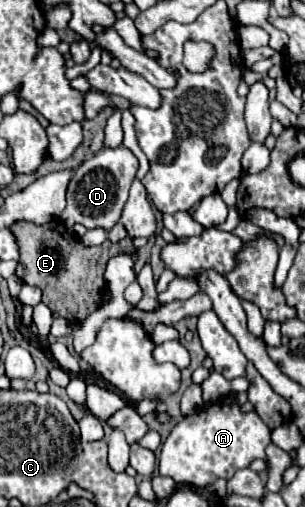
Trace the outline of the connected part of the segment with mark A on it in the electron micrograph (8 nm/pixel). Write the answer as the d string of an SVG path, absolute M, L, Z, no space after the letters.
M208 404L198 410L196 416L186 416L174 426L162 444L158 470L162 476L174 478L178 484L204 488L218 478L232 478L236 470L248 468L254 458L264 460L268 444L270 430L258 414L242 414L240 408L232 404Z

